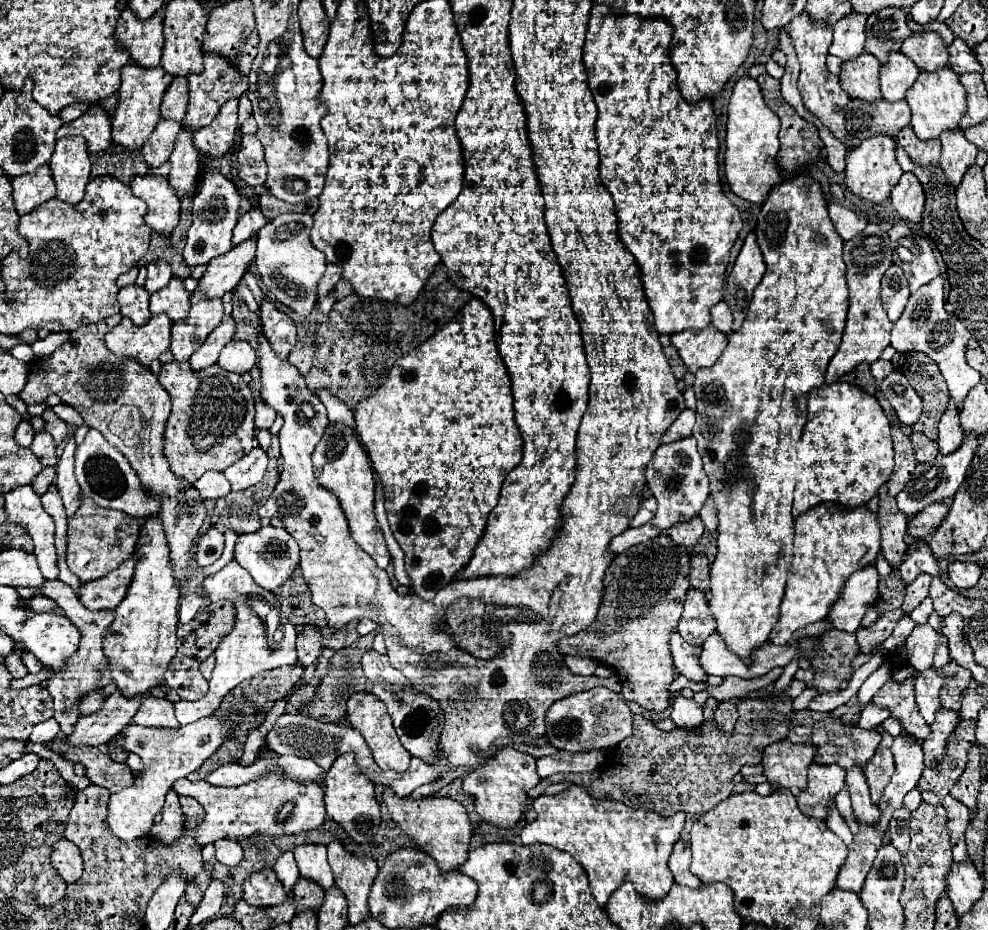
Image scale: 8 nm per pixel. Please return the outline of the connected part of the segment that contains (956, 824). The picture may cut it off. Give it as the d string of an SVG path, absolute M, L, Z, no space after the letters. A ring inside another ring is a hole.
M944 797L944 809L948 813L948 829L950 829L950 843L952 843L952 853L954 861L966 861L966 827L970 821L970 811L966 805L956 801L954 797Z

